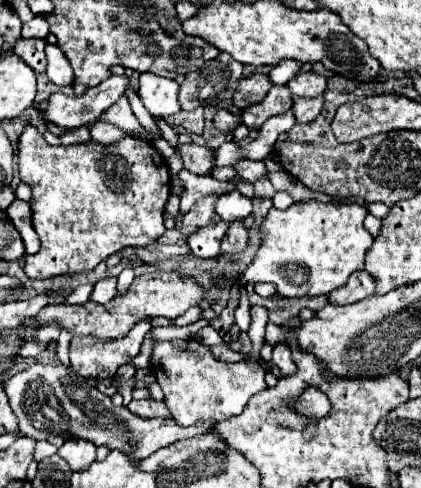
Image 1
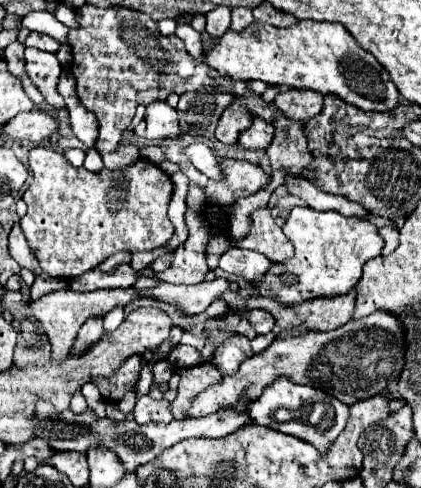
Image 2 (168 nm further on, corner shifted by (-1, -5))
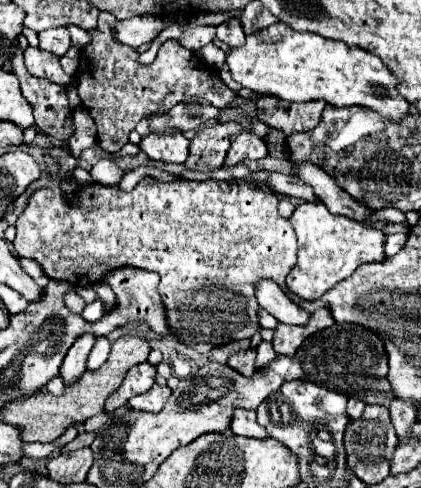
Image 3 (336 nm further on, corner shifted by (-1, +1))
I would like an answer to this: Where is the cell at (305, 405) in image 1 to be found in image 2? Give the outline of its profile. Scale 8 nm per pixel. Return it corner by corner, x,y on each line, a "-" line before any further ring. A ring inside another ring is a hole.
279,376
271,386
267,386
259,396
259,400
251,402
249,410
249,416
255,422
271,426
273,430
279,430
283,434
305,438
307,442
319,446
321,450
327,450
327,446
339,436
339,432
347,424
347,414
349,414
347,404
339,402
337,398
331,398
327,392
319,388
295,384
287,376

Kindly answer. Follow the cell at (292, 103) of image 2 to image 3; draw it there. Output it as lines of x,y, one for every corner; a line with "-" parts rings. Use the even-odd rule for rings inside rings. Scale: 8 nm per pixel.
265,96
257,100
255,114
269,128
289,136
313,130
321,120
323,108
323,100
315,100
315,104
283,104
283,100
275,100
275,96

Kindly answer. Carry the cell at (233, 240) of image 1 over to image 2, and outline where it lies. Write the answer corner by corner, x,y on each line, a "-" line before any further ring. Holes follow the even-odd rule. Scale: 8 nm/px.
229,248
219,258
219,268
229,274
239,274
247,282
257,282
267,268
271,266
271,260
255,250
243,250
243,248

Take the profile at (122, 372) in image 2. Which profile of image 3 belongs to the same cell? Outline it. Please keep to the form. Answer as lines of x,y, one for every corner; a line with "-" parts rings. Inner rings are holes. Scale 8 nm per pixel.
143,362
143,364
135,366
135,368
131,368
131,372
127,372
123,384
107,398
105,410
107,410
107,412
115,412
115,410
121,408
131,396
147,392
153,384
155,384
155,366
153,366
153,364

